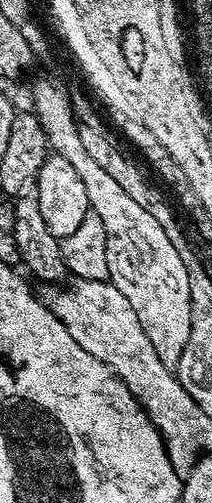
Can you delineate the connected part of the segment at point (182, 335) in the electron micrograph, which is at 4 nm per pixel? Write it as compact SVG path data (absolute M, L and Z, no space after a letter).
M61 134L54 141L53 148L58 155L73 162L73 170L77 170L77 174L81 174L81 182L85 182L85 194L91 203L90 211L98 214L101 222L105 222L106 275L117 286L117 290L129 298L129 306L137 310L137 318L141 318L141 330L149 334L149 342L153 342L157 358L161 358L167 368L178 369L179 359L191 336L189 274L185 270L185 262L181 262L181 254L177 254L173 242L169 242L157 218L153 218L153 214L149 214L149 210L145 210L132 196L125 194L119 183L106 170L101 170L101 166L97 166L94 158L89 158L78 138Z

